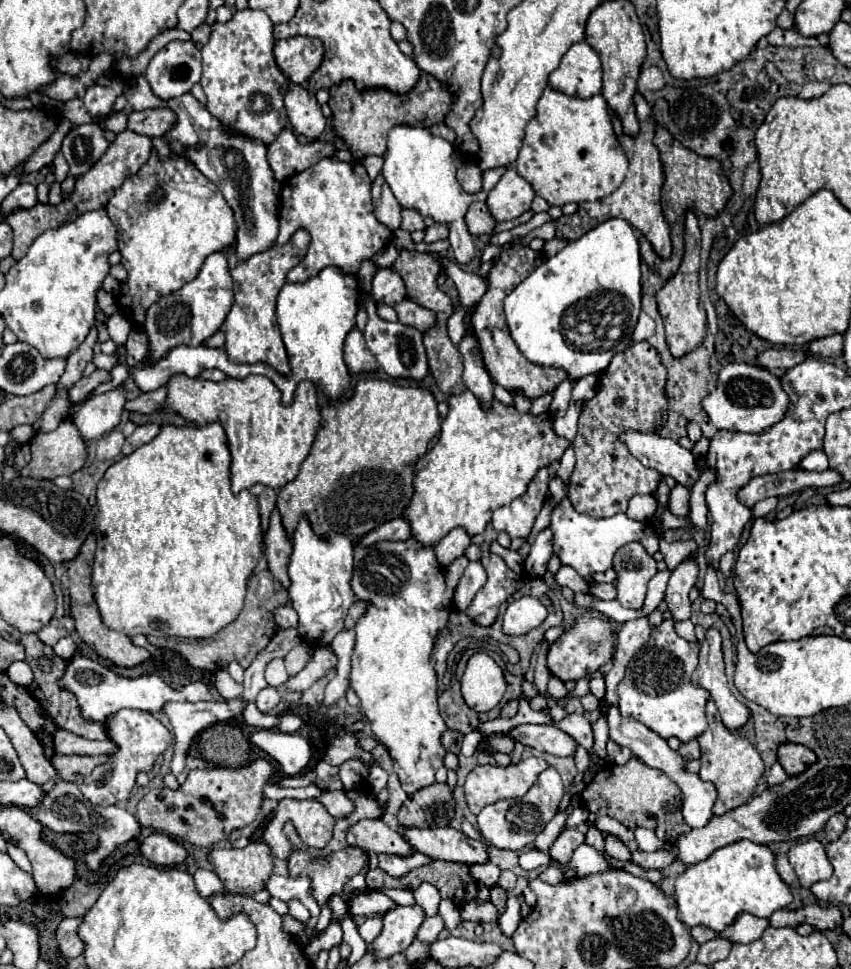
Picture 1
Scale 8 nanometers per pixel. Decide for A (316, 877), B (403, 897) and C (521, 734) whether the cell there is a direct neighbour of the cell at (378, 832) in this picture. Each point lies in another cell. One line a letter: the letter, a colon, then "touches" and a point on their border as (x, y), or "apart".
A: touches (359, 848)
B: apart
C: apart

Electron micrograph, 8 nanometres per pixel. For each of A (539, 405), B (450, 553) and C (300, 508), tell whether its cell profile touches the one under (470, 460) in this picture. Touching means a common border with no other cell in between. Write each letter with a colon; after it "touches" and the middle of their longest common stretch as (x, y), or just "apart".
A: touches (538, 414)
B: touches (451, 530)
C: touches (412, 483)

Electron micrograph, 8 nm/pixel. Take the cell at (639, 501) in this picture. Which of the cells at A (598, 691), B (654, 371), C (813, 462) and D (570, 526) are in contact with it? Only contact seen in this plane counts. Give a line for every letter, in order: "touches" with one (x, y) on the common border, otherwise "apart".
A: apart
B: touches (633, 496)
C: apart
D: touches (635, 519)

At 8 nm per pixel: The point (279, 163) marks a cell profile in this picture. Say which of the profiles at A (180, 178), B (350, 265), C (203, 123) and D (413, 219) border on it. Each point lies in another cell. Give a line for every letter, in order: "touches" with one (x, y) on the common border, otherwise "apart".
A: apart
B: touches (305, 168)
C: touches (269, 164)
D: apart

